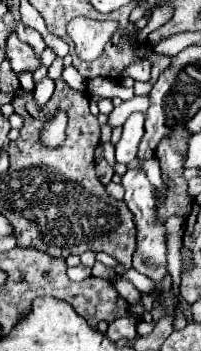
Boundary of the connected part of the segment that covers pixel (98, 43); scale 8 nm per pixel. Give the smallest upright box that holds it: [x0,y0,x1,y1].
[67,17,118,61]

